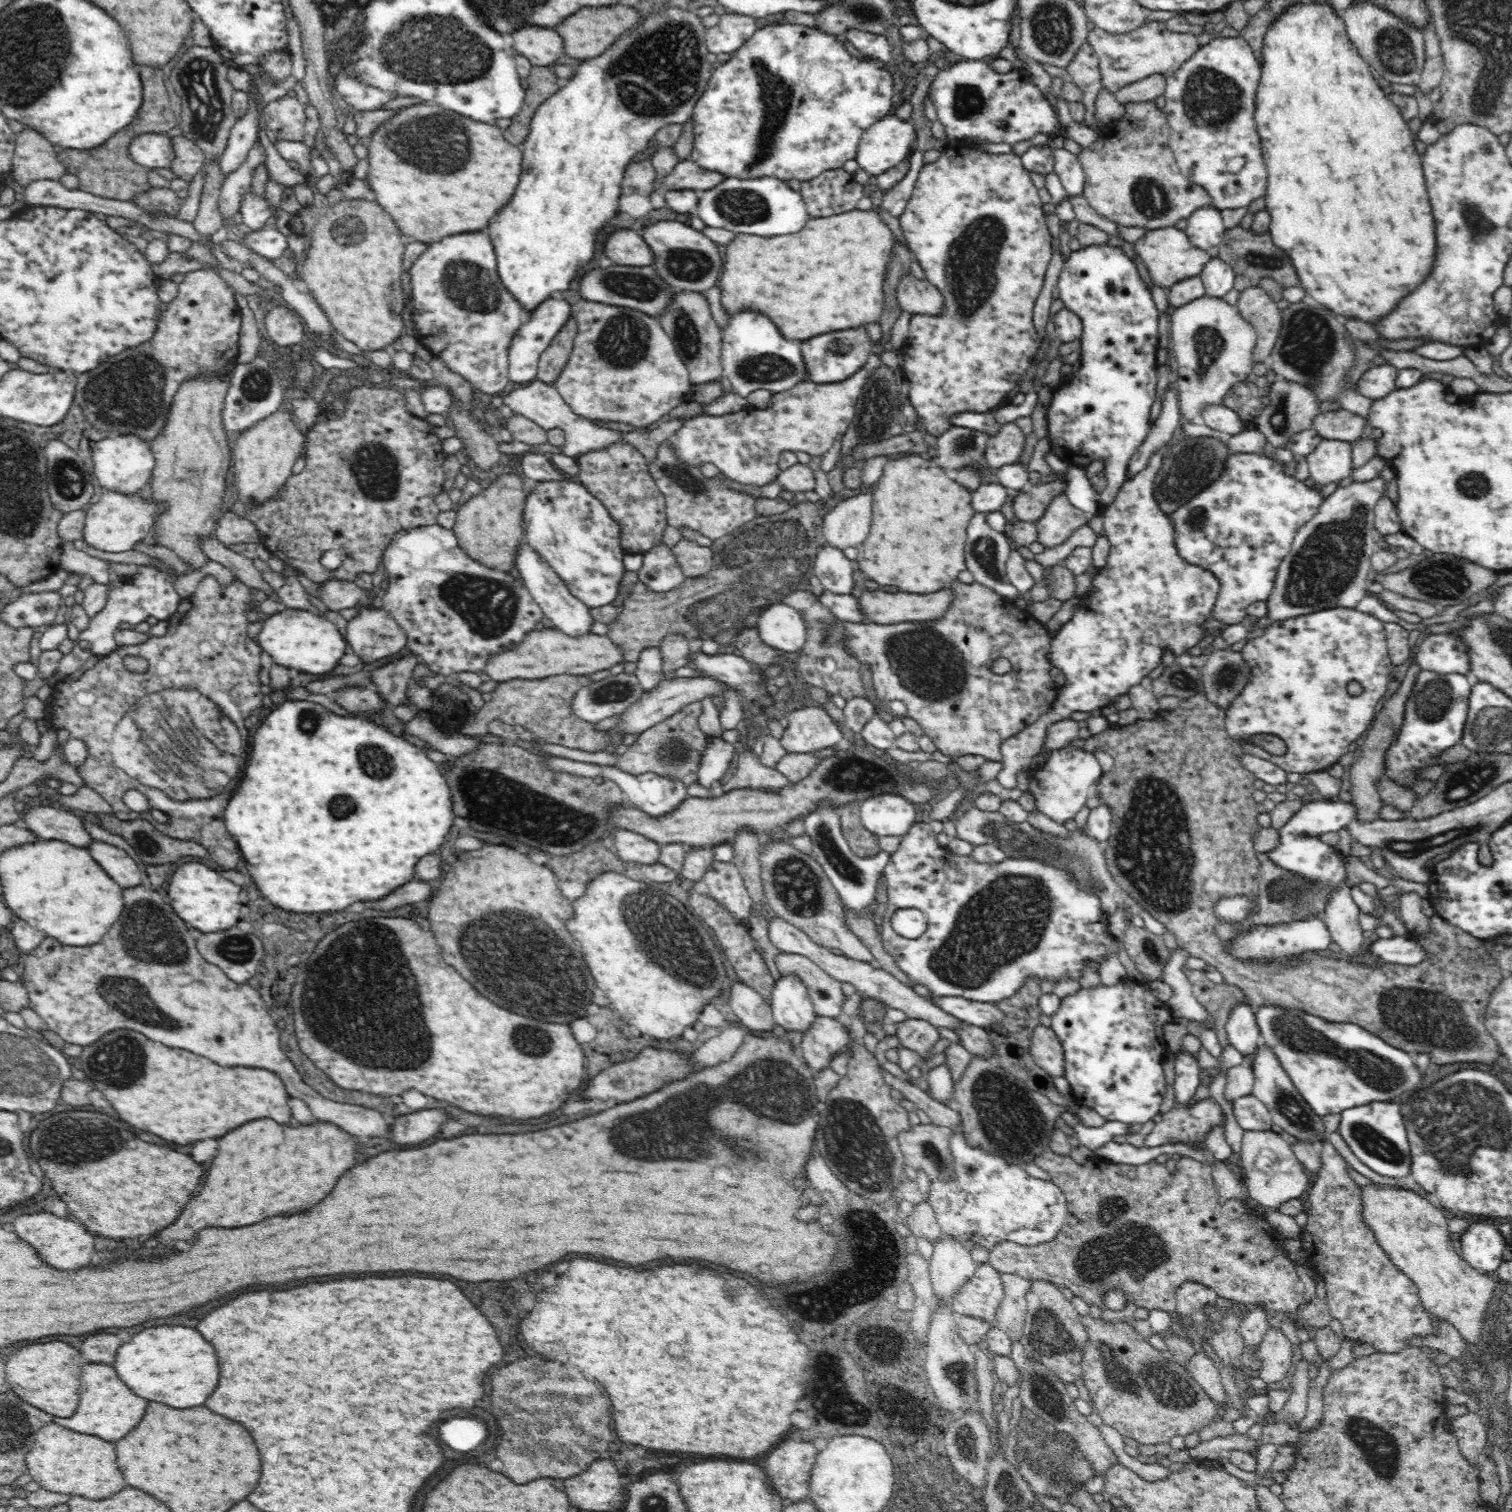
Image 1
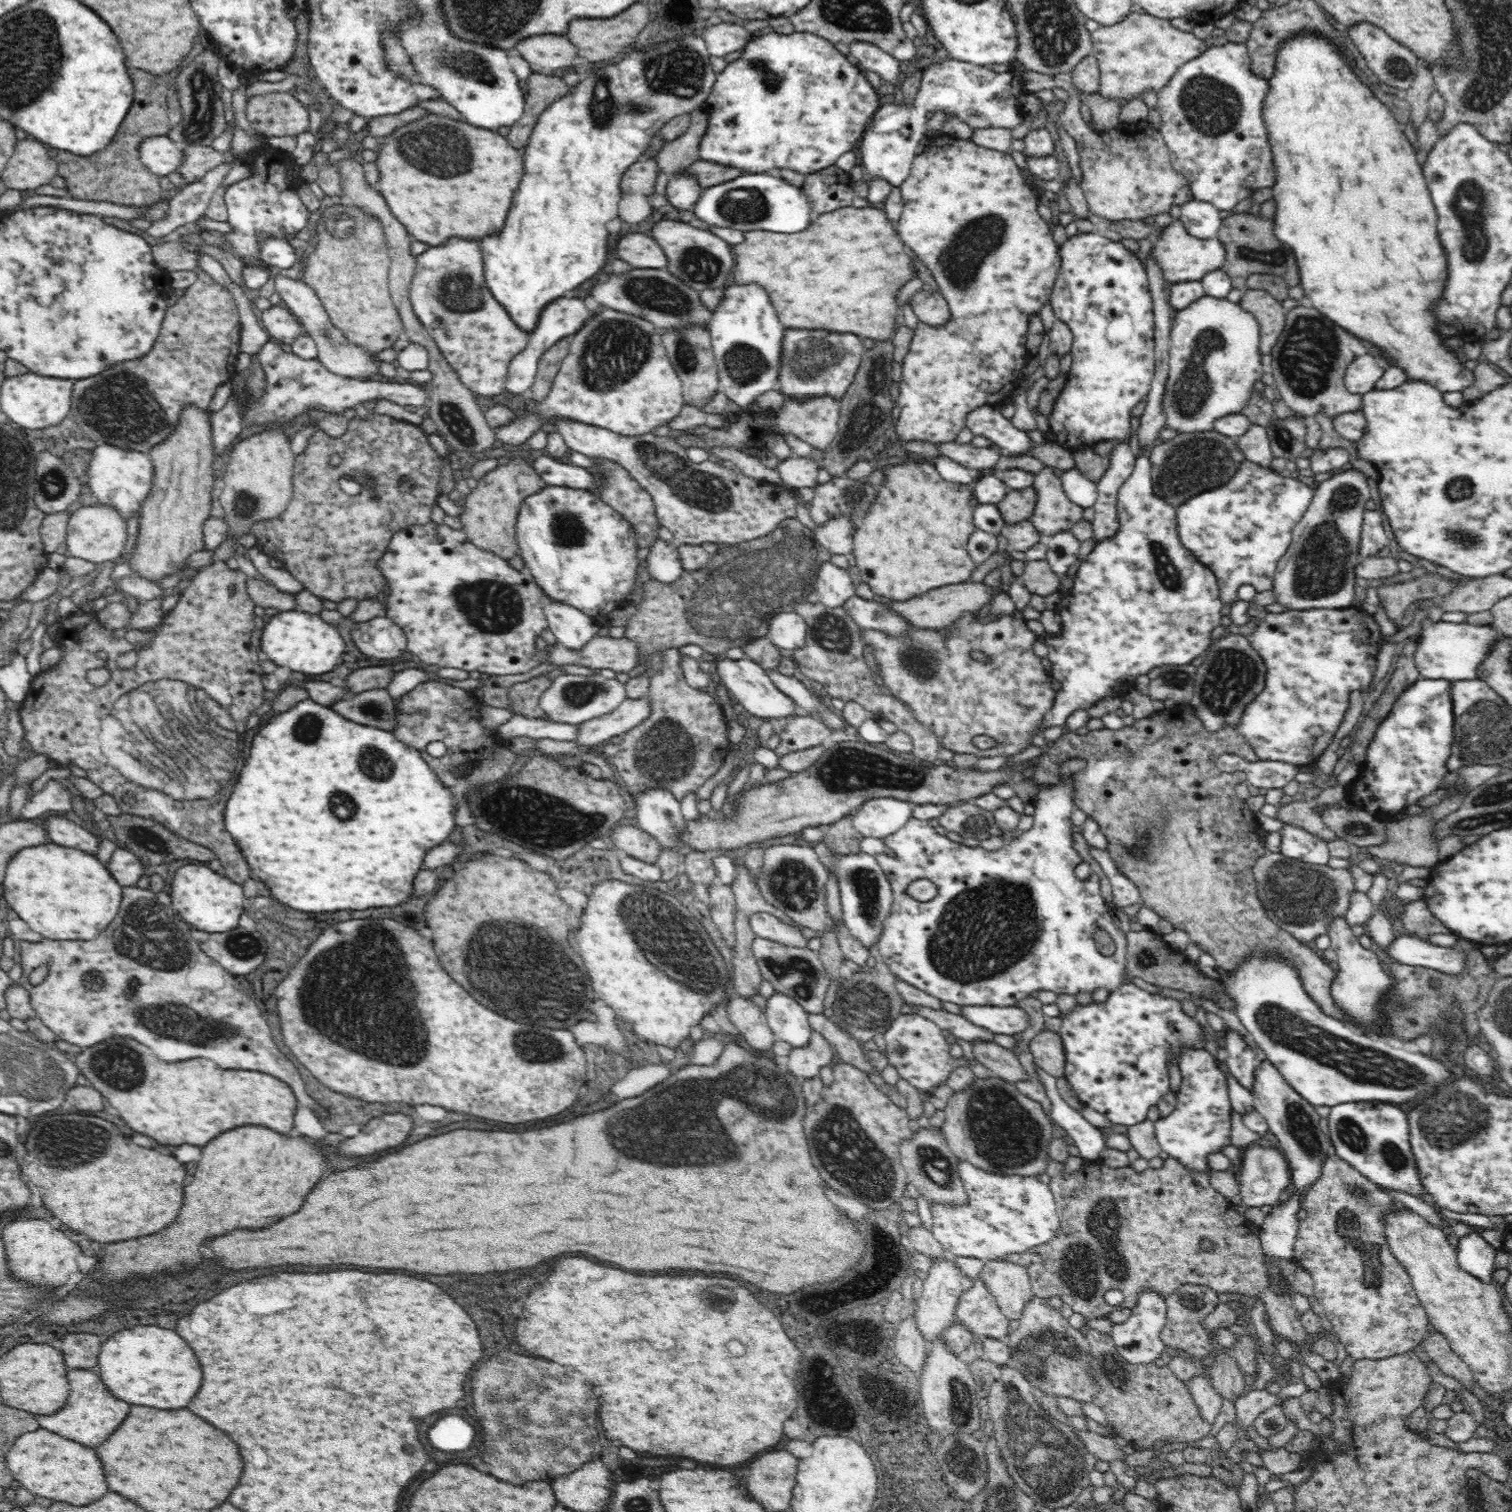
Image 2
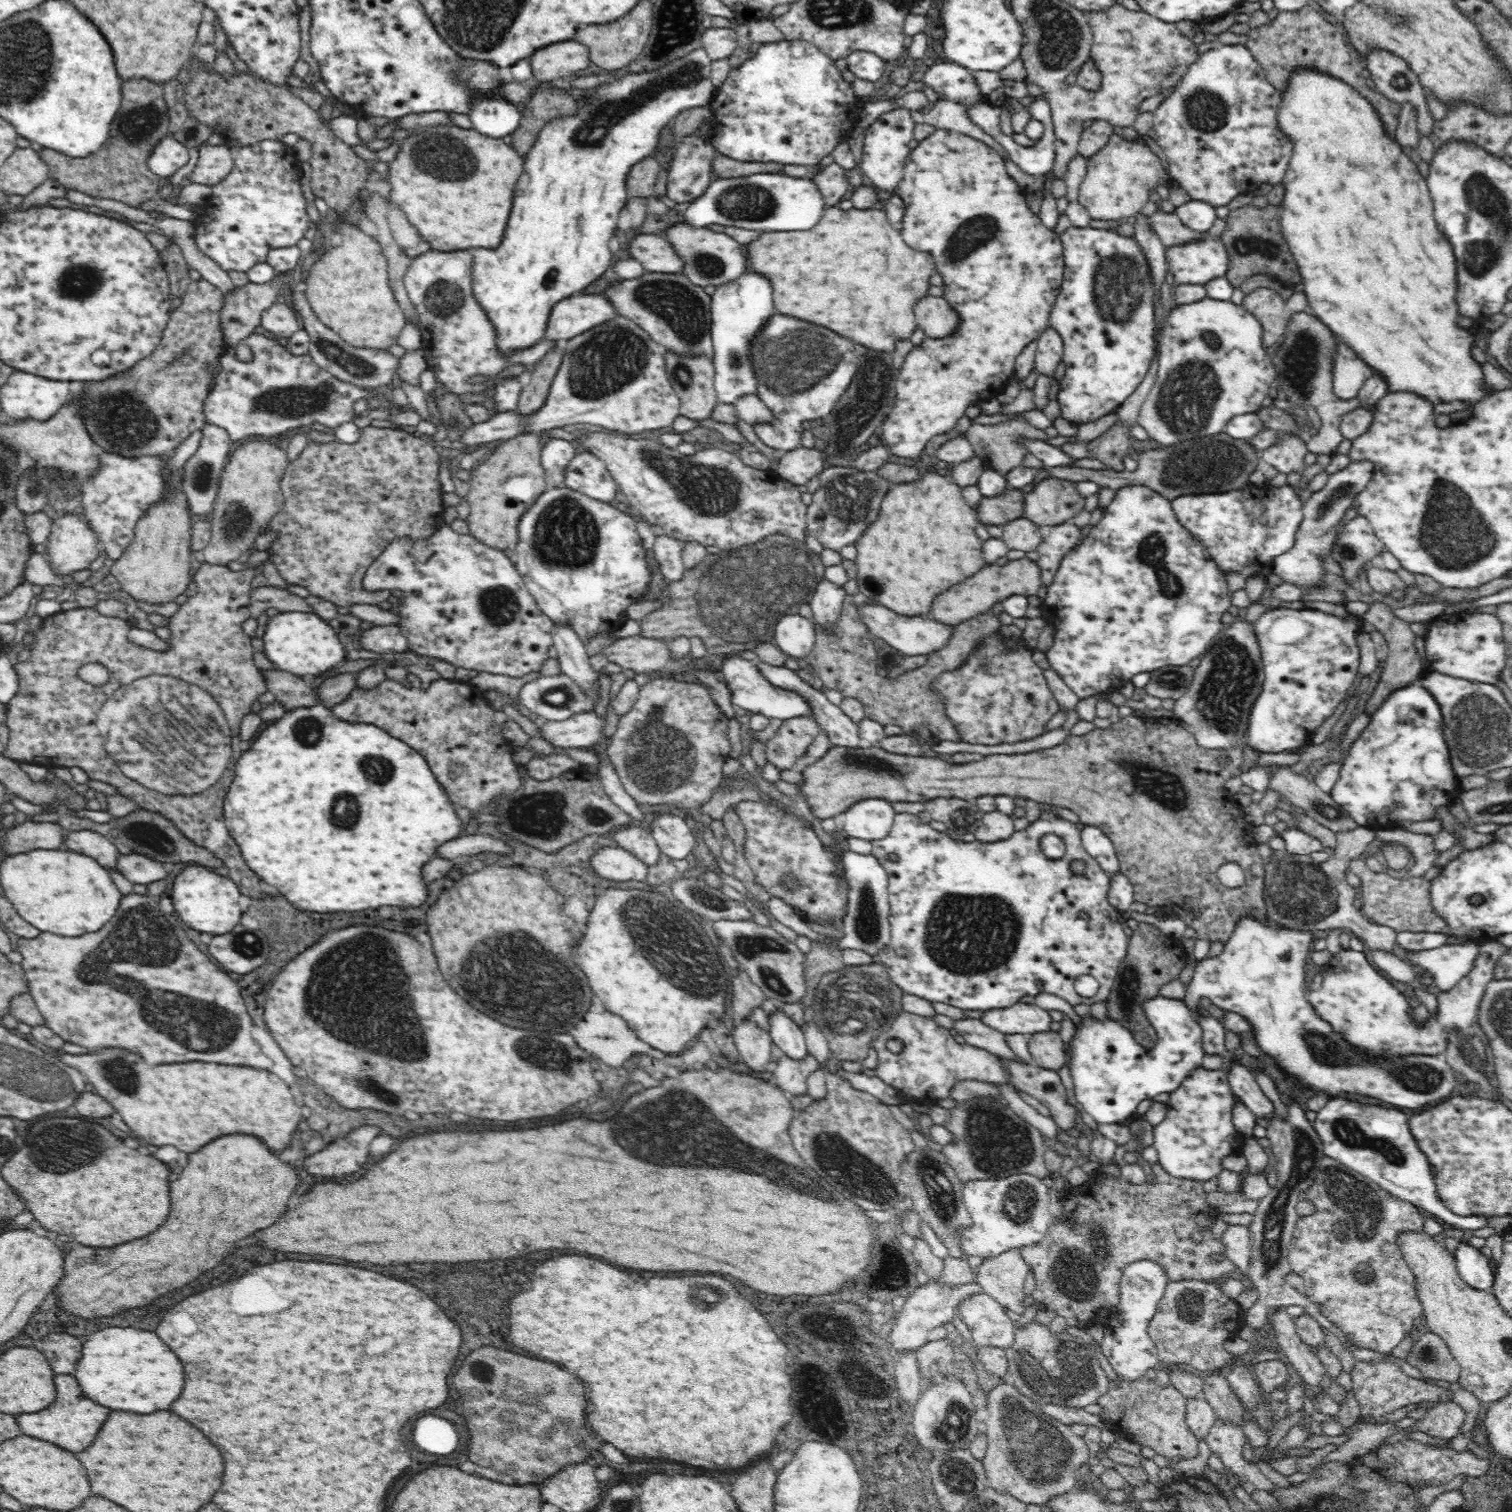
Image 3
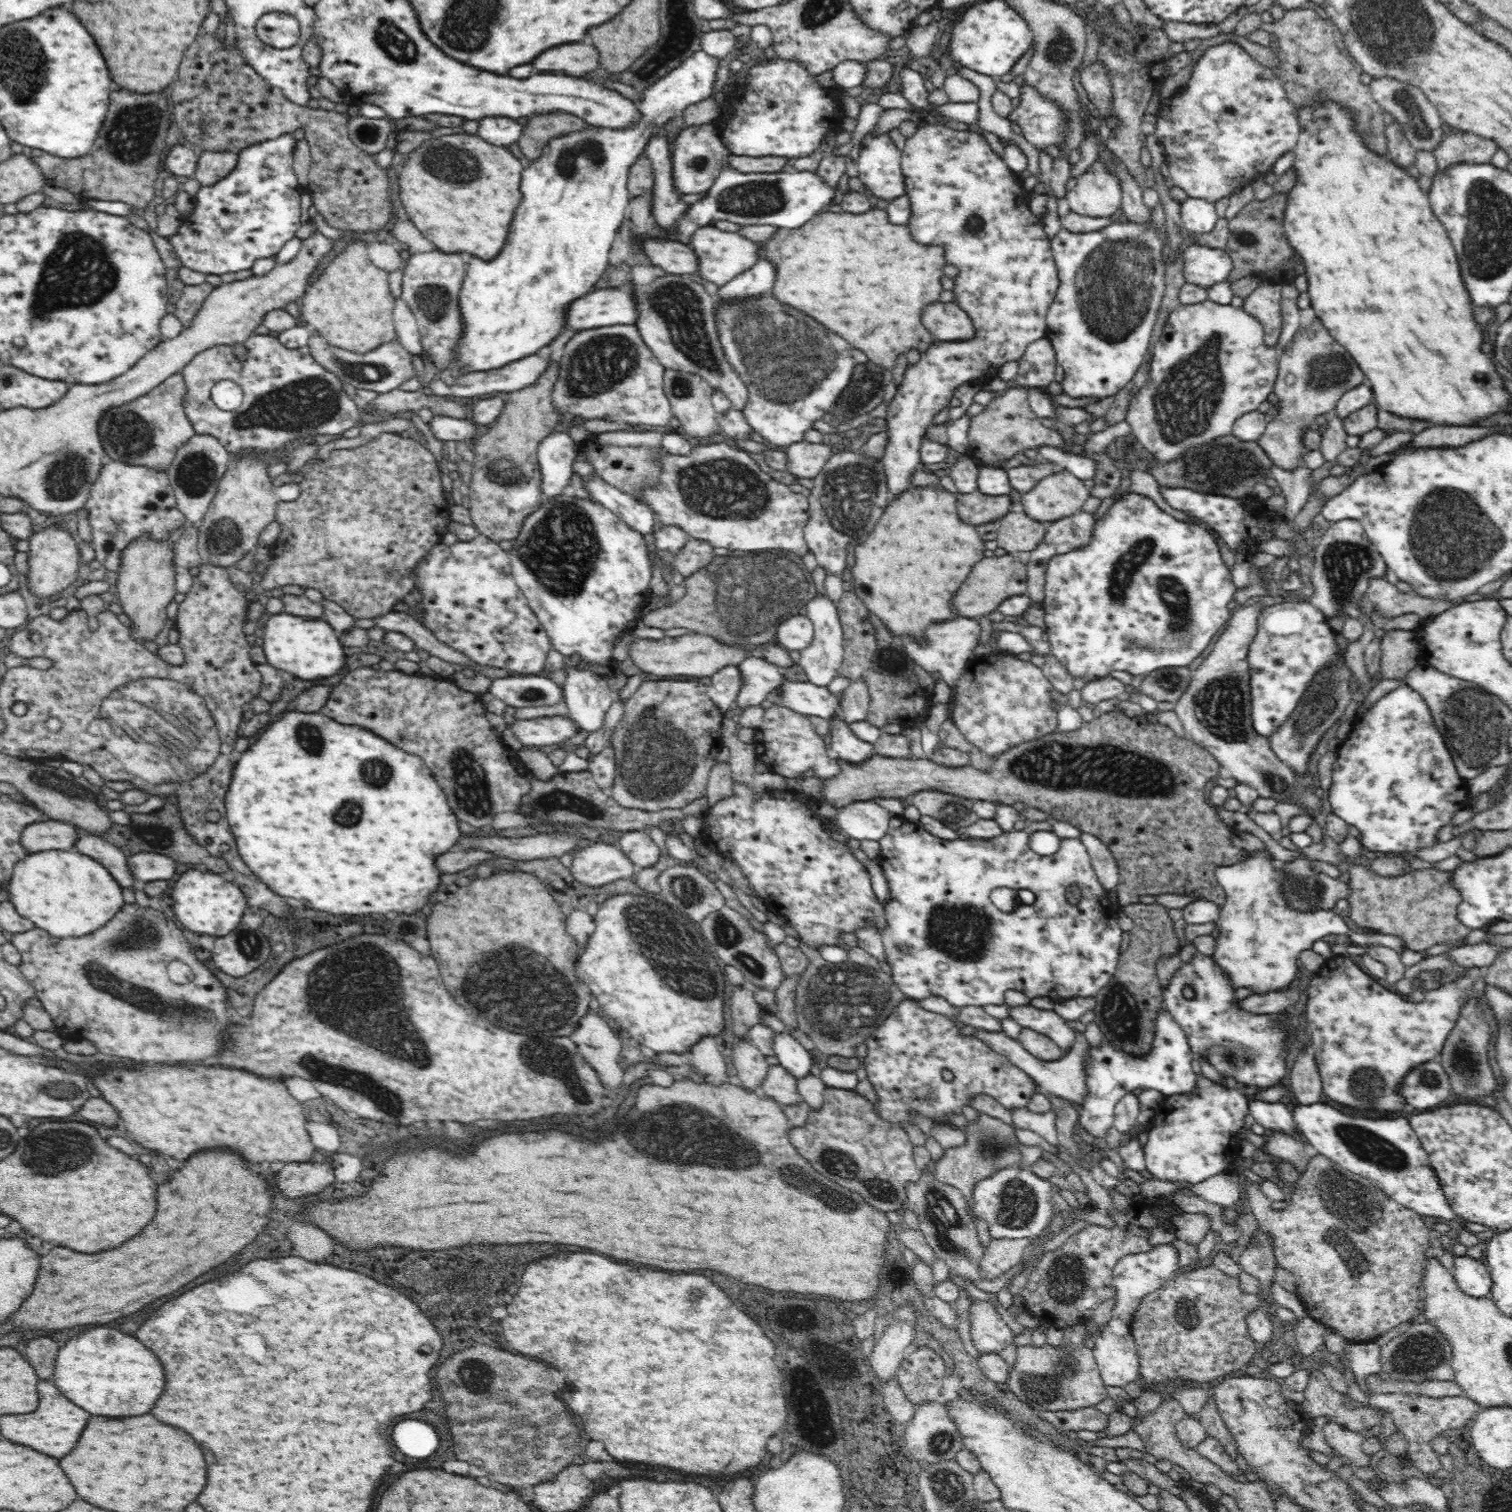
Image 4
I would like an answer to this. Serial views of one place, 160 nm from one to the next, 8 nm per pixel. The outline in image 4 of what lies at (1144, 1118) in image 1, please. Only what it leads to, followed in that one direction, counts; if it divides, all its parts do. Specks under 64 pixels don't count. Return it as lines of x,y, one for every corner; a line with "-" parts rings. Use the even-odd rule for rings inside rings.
1161,1011
1157,1018
1157,1033
1153,1040
1152,1052
1144,1058
1137,1058
1130,1054
1120,1052
1120,1048
1113,1046
1108,1040
1104,1039
1098,1048
1090,1047
1088,1050
1088,1060
1086,1060
1086,1087
1088,1087
1088,1094
1081,1102
1082,1109
1079,1111
1078,1123
1082,1132
1089,1134
1095,1140
1102,1140
1106,1136
1107,1130
1114,1126
1114,1108
1124,1096
1134,1093
1134,1090
1141,1091
1152,1089
1157,1090
1166,1097
1176,1094
1190,1094
1197,1086
1198,1076
1194,1074
1192,1069
1192,1061
1194,1056
1188,1047
1187,1038
1184,1037
1184,1031
1167,1013

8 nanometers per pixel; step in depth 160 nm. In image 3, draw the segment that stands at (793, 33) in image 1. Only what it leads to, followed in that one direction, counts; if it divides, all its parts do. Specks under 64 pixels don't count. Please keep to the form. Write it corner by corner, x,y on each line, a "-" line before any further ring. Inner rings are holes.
786,39
773,43
761,43
758,52
738,68
730,70
728,78
716,90
714,99
709,104
709,109
712,110
710,139
712,139
713,146
716,147
717,154
724,154
728,158
738,159
740,162
780,162
783,165
814,166
818,165
824,156
832,154
832,150
840,142
845,142
846,134
852,131
859,120
863,102
863,100
856,97
853,84
844,80
838,66
836,66
836,62
824,52
821,52
818,47
814,47
812,43
808,43
806,40

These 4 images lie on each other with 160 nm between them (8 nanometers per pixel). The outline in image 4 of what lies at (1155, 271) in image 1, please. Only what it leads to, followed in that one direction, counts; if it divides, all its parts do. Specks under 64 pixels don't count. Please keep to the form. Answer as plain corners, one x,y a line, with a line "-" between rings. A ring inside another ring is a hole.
1189,244
1183,252
1185,282
1210,288
1226,281
1233,268
1233,260
1225,249

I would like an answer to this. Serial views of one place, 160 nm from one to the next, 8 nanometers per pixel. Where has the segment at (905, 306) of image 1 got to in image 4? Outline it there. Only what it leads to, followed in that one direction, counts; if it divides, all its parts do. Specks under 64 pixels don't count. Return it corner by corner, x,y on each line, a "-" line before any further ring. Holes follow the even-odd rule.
934,302
934,306
926,310
926,326
930,326
930,332
936,340
946,343
972,341
977,336
977,328
973,325
972,318
952,302

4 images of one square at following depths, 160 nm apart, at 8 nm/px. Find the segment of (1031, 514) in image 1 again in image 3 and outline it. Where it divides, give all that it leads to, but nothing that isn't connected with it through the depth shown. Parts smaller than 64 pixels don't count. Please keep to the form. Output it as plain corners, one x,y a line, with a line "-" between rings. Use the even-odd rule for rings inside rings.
1008,488
992,498
983,497
978,504
978,520
984,525
1002,526
1022,517
1024,492

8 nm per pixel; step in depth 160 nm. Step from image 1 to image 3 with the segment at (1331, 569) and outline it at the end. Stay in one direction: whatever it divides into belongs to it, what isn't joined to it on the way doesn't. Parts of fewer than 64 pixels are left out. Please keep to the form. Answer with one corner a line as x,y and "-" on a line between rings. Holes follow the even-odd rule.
1369,460
1352,462
1346,468
1331,474
1321,490
1313,492
1303,503
1303,519
1298,527
1293,548
1286,553
1279,554
1273,561
1273,574
1280,577
1285,584
1292,584
1301,589
1312,586
1326,587
1325,570
1322,558
1326,557
1328,548
1332,548
1334,538
1339,534
1342,518
1351,507
1351,499
1370,482
1374,464

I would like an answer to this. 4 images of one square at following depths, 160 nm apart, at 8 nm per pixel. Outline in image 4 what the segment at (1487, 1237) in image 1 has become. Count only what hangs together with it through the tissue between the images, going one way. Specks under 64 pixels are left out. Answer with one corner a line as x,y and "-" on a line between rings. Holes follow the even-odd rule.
1466,1254
1456,1255
1452,1275
1454,1275
1458,1288
1462,1289
1467,1297
1486,1298
1490,1296
1493,1282
1483,1259
1474,1259

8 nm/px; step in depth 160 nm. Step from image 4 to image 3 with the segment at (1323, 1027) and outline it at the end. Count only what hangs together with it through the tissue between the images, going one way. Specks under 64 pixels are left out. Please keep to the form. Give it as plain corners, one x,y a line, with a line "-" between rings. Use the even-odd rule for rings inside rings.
1497,940
1480,945
1480,954
1472,970
1460,978
1449,991
1438,996
1438,1018
1432,1018
1424,1028
1418,1028
1410,1018
1410,1006
1402,992
1368,962
1363,951
1341,949
1308,984
1306,1002
1320,1014
1336,1032
1350,1044
1372,1056
1437,1056
1446,1052
1448,1040
1458,1042
1458,1035
1473,1032
1479,1015
1480,1001
1486,985
1494,980
1498,959
1507,950

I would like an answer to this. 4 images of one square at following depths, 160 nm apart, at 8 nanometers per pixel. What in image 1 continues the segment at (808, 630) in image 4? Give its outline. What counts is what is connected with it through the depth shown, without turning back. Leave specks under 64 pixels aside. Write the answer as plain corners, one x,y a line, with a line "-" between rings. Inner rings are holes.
781,602
772,604
758,618
757,631
760,638
778,652
796,652
806,642
807,628
802,615

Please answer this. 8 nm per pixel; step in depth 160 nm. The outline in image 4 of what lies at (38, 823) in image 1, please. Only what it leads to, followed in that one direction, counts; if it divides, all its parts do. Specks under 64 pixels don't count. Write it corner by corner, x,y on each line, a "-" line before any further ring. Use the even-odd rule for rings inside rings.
81,832
78,836
76,850
80,854
92,856
96,862
102,862
106,866
106,870
110,870
110,874
114,874
114,878
120,886
126,886
132,890
138,889
136,886
138,886
139,881
134,880
128,872
127,856
118,847
106,842
98,834

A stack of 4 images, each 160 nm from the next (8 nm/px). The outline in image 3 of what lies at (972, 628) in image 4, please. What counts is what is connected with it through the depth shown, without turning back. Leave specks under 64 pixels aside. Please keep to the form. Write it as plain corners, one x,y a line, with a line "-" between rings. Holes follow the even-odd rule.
859,600
859,618
867,626
872,634
881,638
886,644
887,649
891,651
901,652
908,656
918,656
918,654
932,654
934,651
940,650
951,637
953,626
950,624
942,624
934,621
932,618
904,618
898,614
890,614
890,610
882,610
882,606
870,605

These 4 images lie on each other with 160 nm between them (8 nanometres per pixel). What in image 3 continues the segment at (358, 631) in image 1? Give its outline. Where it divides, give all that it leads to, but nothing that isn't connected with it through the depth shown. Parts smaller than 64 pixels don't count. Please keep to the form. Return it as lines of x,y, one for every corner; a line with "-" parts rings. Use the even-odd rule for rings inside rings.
373,625
361,632
359,641
364,650
378,654
409,650
409,642
398,625

